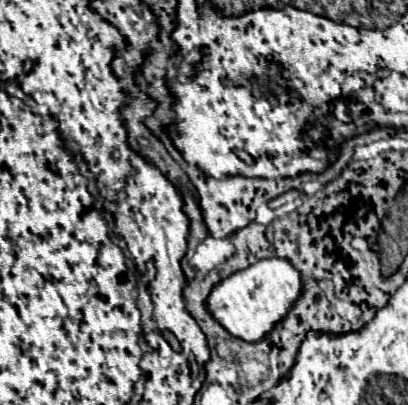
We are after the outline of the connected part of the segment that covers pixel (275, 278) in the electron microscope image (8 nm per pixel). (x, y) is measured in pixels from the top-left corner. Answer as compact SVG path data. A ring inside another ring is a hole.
M270 257L220 281L208 297L208 309L234 337L256 343L288 317L290 309L300 299L302 289L302 275L292 265L292 261Z

